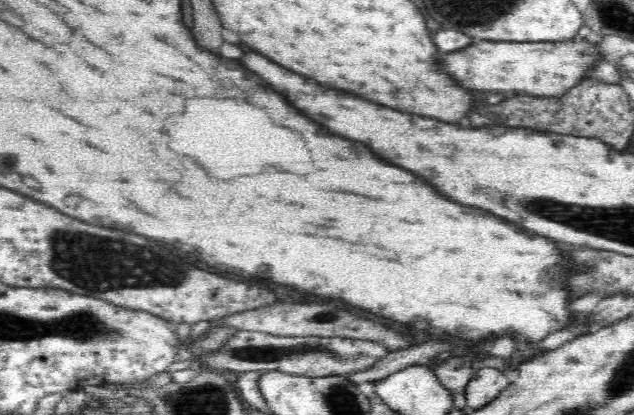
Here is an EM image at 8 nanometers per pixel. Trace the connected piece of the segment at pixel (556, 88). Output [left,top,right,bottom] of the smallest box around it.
[442,40,600,97]

